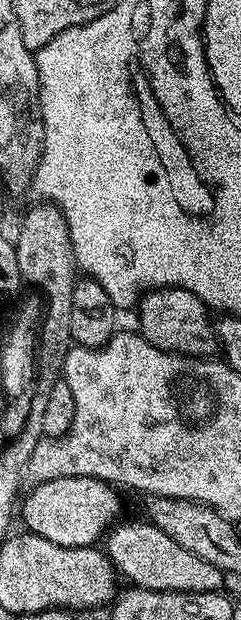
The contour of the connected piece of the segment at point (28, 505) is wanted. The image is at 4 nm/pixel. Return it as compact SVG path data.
M69 476L48 482L32 485L32 490L26 491L21 502L21 518L30 533L41 536L45 540L53 540L53 544L61 544L65 548L81 548L82 546L95 546L106 535L112 526L120 521L119 513L123 510L123 502L119 499L120 491L109 482L89 476Z

